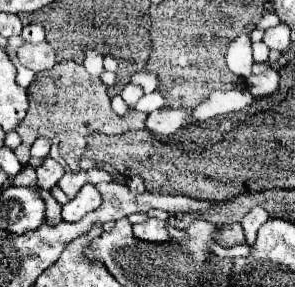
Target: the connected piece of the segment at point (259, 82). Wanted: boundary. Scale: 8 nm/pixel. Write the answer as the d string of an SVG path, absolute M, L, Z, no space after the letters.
M271 67L261 75L251 75L247 79L247 89L251 91L253 97L263 97L263 95L271 95L279 85L279 73Z

